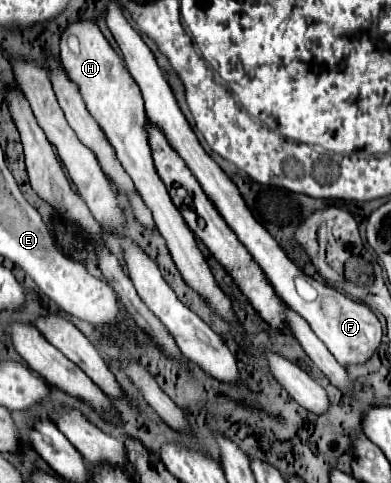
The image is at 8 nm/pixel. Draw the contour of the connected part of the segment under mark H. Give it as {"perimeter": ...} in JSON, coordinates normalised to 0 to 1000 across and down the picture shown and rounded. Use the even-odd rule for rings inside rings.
{"perimeter":[[[202,43],[202,48],[182,48],[161,64],[161,72],[156,72],[156,135],[166,139],[176,164],[202,180],[202,193],[217,209],[217,222],[228,226],[228,238],[248,251],[248,259],[258,263],[258,271],[289,300],[299,329],[309,333],[309,342],[320,346],[320,354],[330,358],[340,379],[350,383],[350,395],[361,400],[371,424],[391,437],[402,474],[422,491],[432,524],[437,524],[453,557],[463,561],[468,578],[499,602],[514,607],[514,615],[529,623],[535,636],[545,636],[545,644],[555,652],[565,652],[570,660],[596,669],[601,652],[591,640],[591,623],[555,594],[555,586],[540,569],[540,557],[499,503],[499,487],[473,466],[458,433],[432,412],[432,400],[427,400],[417,375],[402,366],[391,325],[386,325],[381,288],[376,288],[376,242],[371,242],[371,226],[366,226],[366,209],[361,209],[361,188],[350,184],[350,172],[340,168],[335,151],[325,151],[325,135],[315,130],[315,122],[294,110],[294,101],[279,93],[279,85],[253,64],[248,48]]]}

